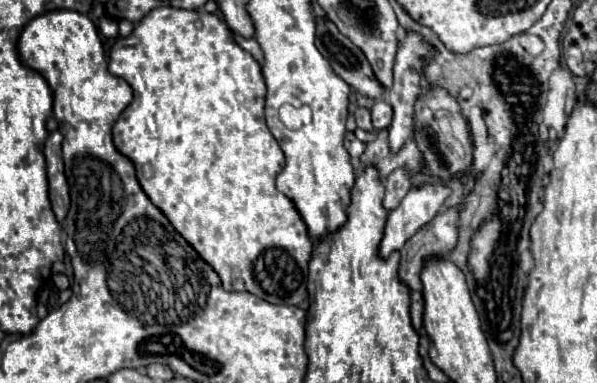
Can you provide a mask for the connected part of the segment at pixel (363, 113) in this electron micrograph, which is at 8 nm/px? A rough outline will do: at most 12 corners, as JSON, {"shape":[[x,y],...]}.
{"shape":[[356,107],[354,117],[360,129],[372,131],[370,111],[366,107]]}

